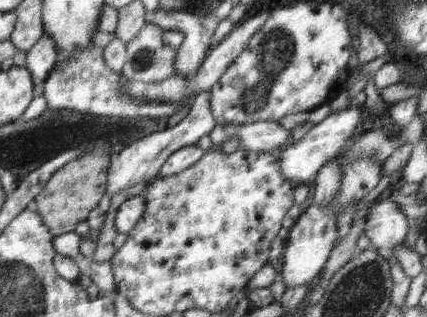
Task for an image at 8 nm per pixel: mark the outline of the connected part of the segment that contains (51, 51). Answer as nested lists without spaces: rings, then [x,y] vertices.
[[[43,35],[27,52],[26,68],[33,75],[33,83],[39,91],[46,79],[55,72],[58,60],[56,43],[52,37]]]

